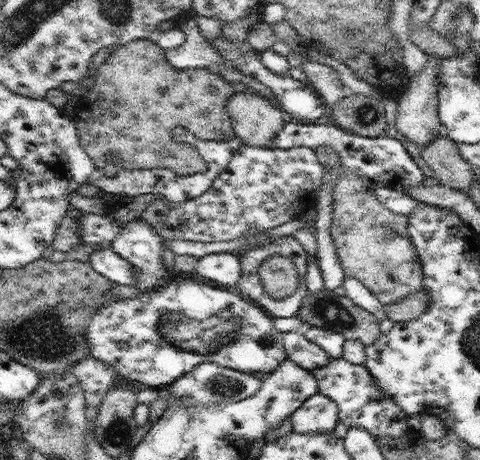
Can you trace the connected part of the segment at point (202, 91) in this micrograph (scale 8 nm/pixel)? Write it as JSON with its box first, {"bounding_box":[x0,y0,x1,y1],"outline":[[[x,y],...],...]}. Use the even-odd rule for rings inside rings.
{"bounding_box":[74,38,236,177],"outline":[[[148,38],[148,39],[135,39],[135,41],[129,41],[129,43],[125,43],[125,45],[115,45],[115,46],[111,46],[111,51],[110,56],[105,60],[105,62],[103,64],[101,64],[101,66],[98,68],[97,73],[96,73],[96,78],[94,79],[94,86],[90,87],[88,89],[88,92],[85,93],[85,95],[81,96],[78,98],[77,100],[77,104],[78,106],[75,108],[75,116],[74,116],[74,122],[75,122],[75,127],[77,129],[77,135],[79,135],[79,141],[80,144],[83,146],[83,149],[85,150],[85,153],[87,153],[87,155],[89,155],[90,159],[93,161],[93,164],[96,165],[96,167],[103,171],[103,173],[107,176],[107,177],[115,177],[117,175],[117,172],[119,172],[120,169],[127,169],[127,170],[135,170],[135,169],[157,169],[157,168],[168,168],[171,169],[173,171],[175,171],[175,173],[178,176],[185,176],[185,175],[189,175],[189,174],[195,174],[195,173],[201,173],[201,172],[205,172],[207,171],[207,165],[206,162],[201,158],[201,155],[199,154],[199,152],[197,152],[197,148],[195,146],[193,146],[192,144],[189,143],[178,143],[177,141],[175,141],[173,139],[173,134],[171,133],[171,131],[173,131],[174,127],[179,127],[179,125],[181,125],[181,127],[191,131],[191,133],[193,133],[193,135],[195,135],[195,137],[198,137],[199,139],[203,140],[203,141],[211,141],[211,140],[215,140],[215,141],[227,141],[228,139],[233,139],[233,137],[235,137],[235,132],[234,132],[234,128],[233,125],[231,123],[231,116],[229,116],[229,112],[227,112],[227,101],[229,101],[229,99],[231,99],[231,97],[233,97],[233,93],[236,93],[235,90],[233,90],[233,87],[231,86],[231,84],[229,84],[229,82],[227,80],[224,80],[219,73],[216,72],[216,70],[213,69],[207,69],[207,68],[185,68],[185,69],[179,69],[179,68],[175,68],[173,67],[173,65],[171,65],[171,63],[169,63],[169,61],[167,61],[167,59],[165,59],[165,50],[161,49],[160,45],[157,45],[155,40],[153,40],[152,38]],[[108,152],[115,152],[117,153],[117,155],[120,155],[123,159],[123,163],[120,164],[120,166],[118,165],[114,165],[111,163],[108,163],[106,161],[106,155]]]}

